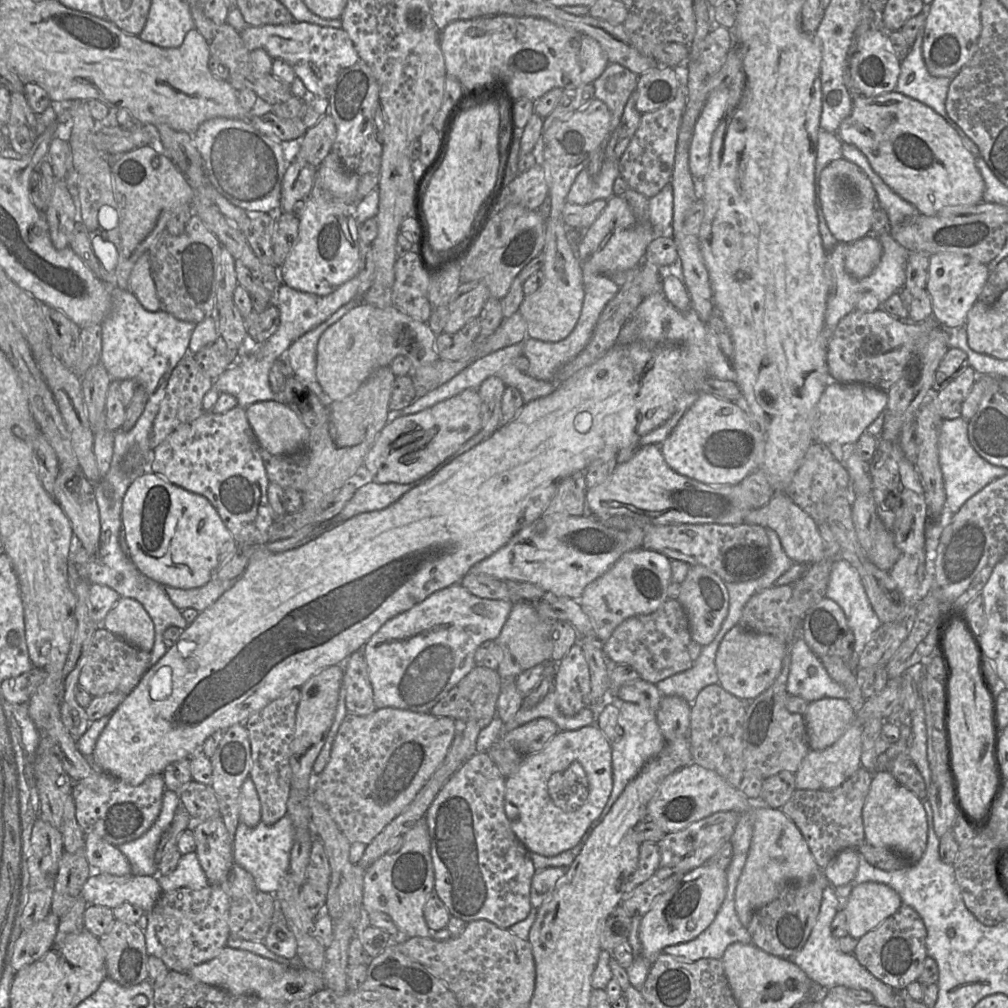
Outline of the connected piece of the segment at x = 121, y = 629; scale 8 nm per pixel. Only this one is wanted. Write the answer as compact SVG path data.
M121 597L106 615L102 626L147 652L154 646L153 620L143 605L133 598Z

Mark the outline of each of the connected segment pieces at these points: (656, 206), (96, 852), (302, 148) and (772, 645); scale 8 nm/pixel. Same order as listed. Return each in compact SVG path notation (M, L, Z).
M664 186L655 196L649 198L649 223L656 235L671 236L673 220L673 188Z
M95 834L85 835L84 853L89 866L96 871L116 876L131 874L131 865L117 846Z
M325 115L316 125L309 128L300 139L297 157L303 158L315 167L319 167L332 151L335 138L336 126L334 119L330 115Z
M739 624L724 635L715 655L718 684L740 700L752 700L775 680L782 666L787 644L768 634L752 632Z

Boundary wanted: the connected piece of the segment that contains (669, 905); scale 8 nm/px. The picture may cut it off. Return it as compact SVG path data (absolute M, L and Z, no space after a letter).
M704 864L686 872L669 890L659 895L640 921L642 951L626 969L630 985L640 990L651 965L665 947L691 941L706 930L718 913L726 890L726 870Z

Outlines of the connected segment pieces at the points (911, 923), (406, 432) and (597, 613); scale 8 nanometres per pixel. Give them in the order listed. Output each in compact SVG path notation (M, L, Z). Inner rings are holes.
M902 905L897 912L886 918L876 928L857 941L853 955L874 977L895 989L918 980L923 971L927 930L921 916L910 906Z
M466 389L418 413L398 416L382 428L363 462L363 476L376 483L419 480L481 430L478 390Z
M637 548L622 554L606 572L588 583L578 602L591 621L596 638L605 642L626 619L656 611L667 599L670 582L670 560L658 552Z

